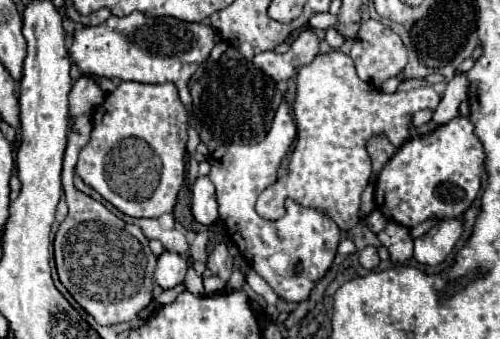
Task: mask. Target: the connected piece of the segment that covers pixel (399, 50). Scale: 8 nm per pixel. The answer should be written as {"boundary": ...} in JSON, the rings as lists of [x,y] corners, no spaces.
{"boundary":[[[370,18],[370,20],[362,22],[362,26],[360,26],[360,30],[358,30],[356,38],[354,38],[354,46],[350,50],[350,58],[356,64],[358,76],[364,82],[368,82],[368,84],[378,88],[384,80],[394,78],[394,76],[398,76],[404,70],[404,66],[406,66],[406,46],[402,44],[400,36],[394,30],[390,30],[388,26],[384,26],[378,20]]]}

